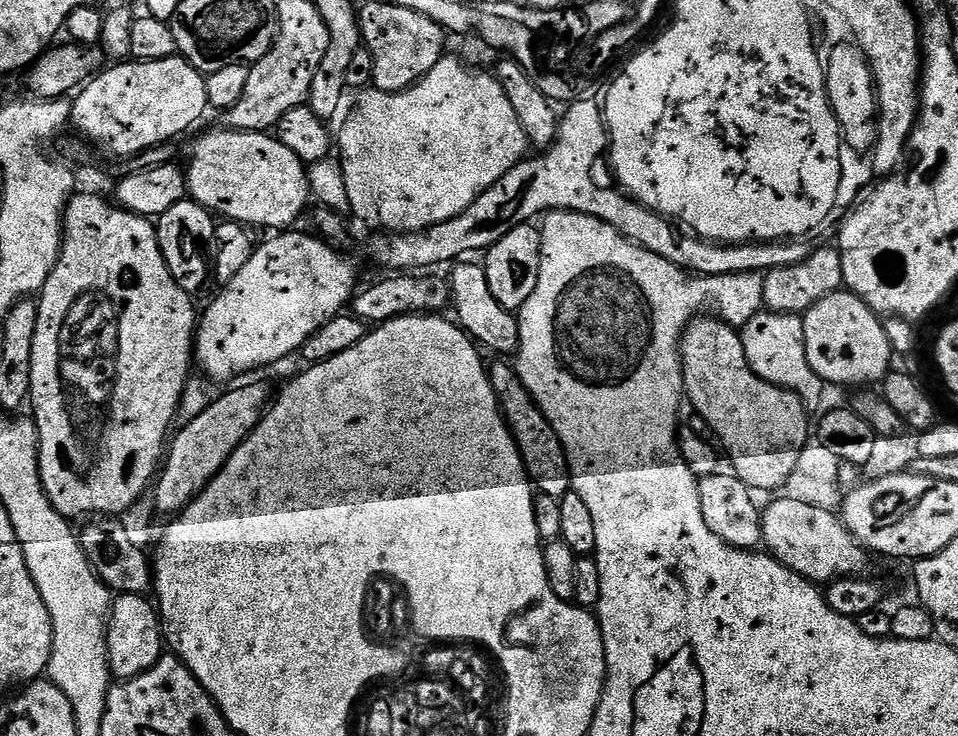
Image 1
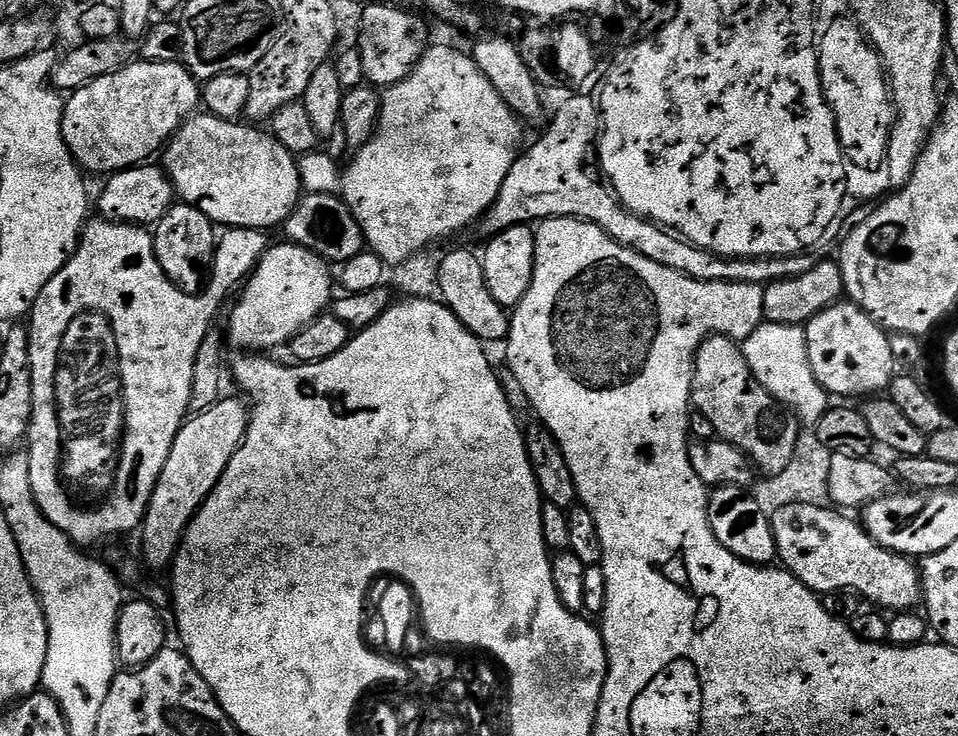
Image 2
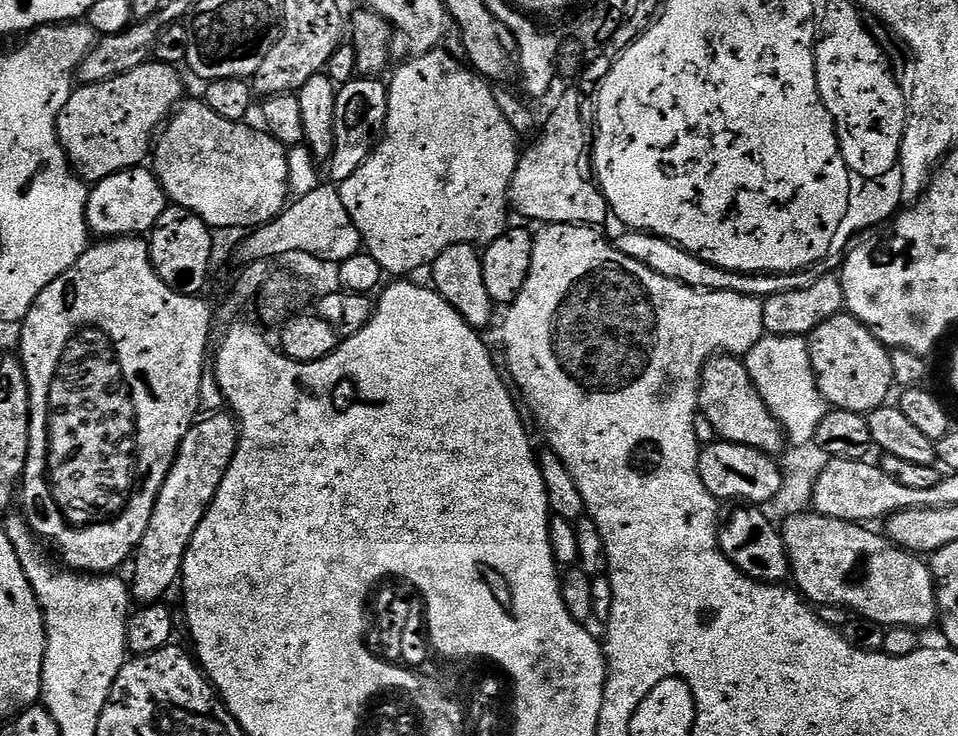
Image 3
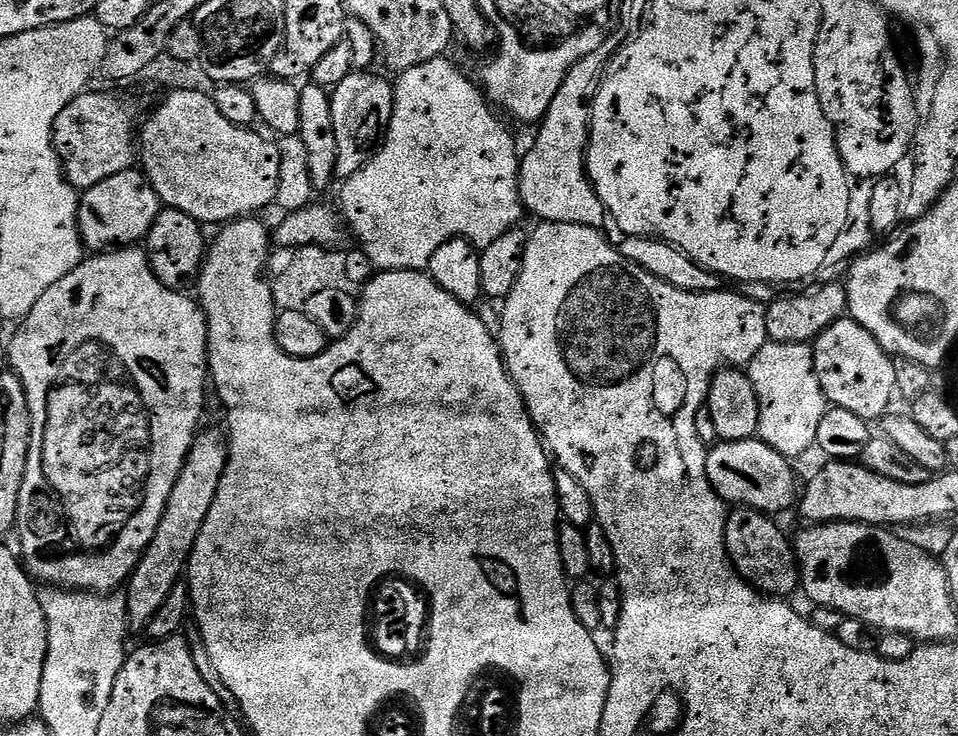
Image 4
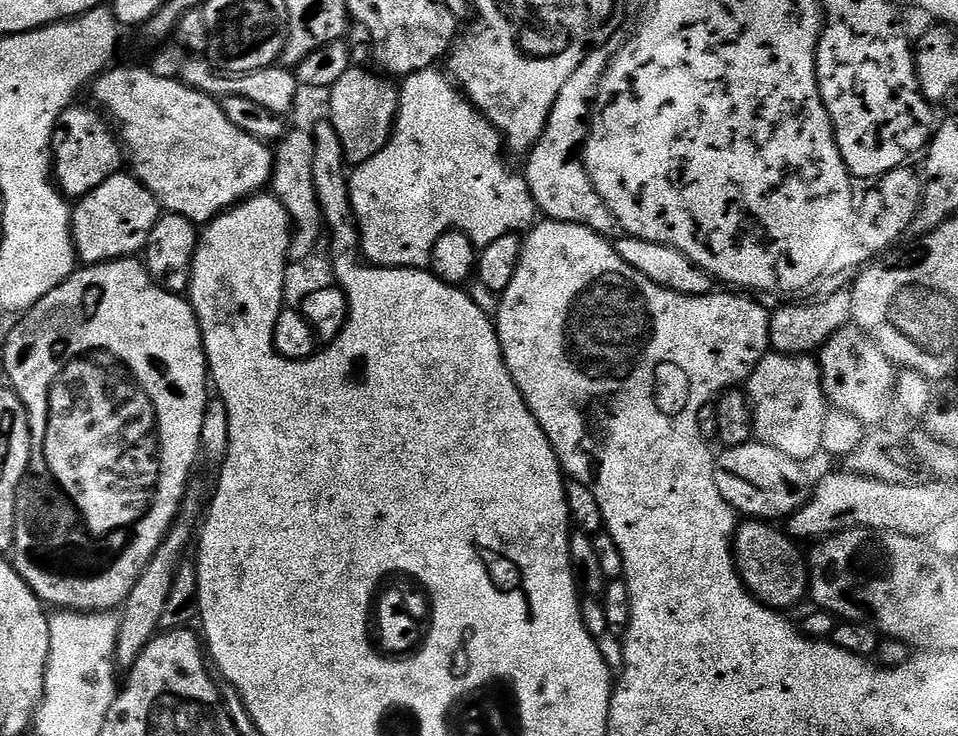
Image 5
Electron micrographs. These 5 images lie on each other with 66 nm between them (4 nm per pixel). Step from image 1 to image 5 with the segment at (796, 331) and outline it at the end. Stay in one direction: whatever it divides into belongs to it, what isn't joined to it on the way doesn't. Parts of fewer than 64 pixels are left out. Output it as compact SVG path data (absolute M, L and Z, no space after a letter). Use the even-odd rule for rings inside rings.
M769 352L748 377L746 394L752 410L753 435L759 443L772 445L776 450L801 462L822 449L822 425L828 403L819 363L813 357L806 354L787 356L784 353Z

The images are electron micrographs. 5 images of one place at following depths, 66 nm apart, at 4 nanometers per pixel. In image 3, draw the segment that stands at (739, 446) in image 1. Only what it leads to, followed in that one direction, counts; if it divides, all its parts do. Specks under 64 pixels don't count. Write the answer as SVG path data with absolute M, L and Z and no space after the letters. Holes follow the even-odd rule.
M717 354L704 365L700 374L699 411L710 420L721 440L757 448L758 451L769 454L785 451L785 430L755 388L743 359L731 354Z

